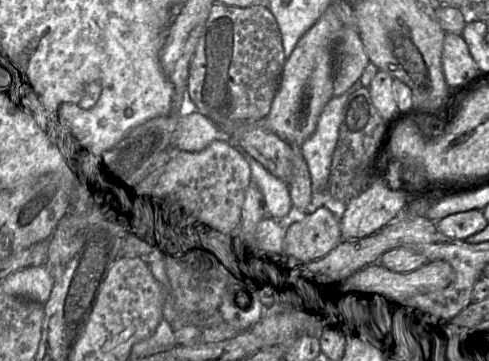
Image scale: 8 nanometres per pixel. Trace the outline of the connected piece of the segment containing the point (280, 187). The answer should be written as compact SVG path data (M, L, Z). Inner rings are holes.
M238 147L248 160L253 180L264 196L268 216L289 220L297 217L288 183L274 176L245 149Z

